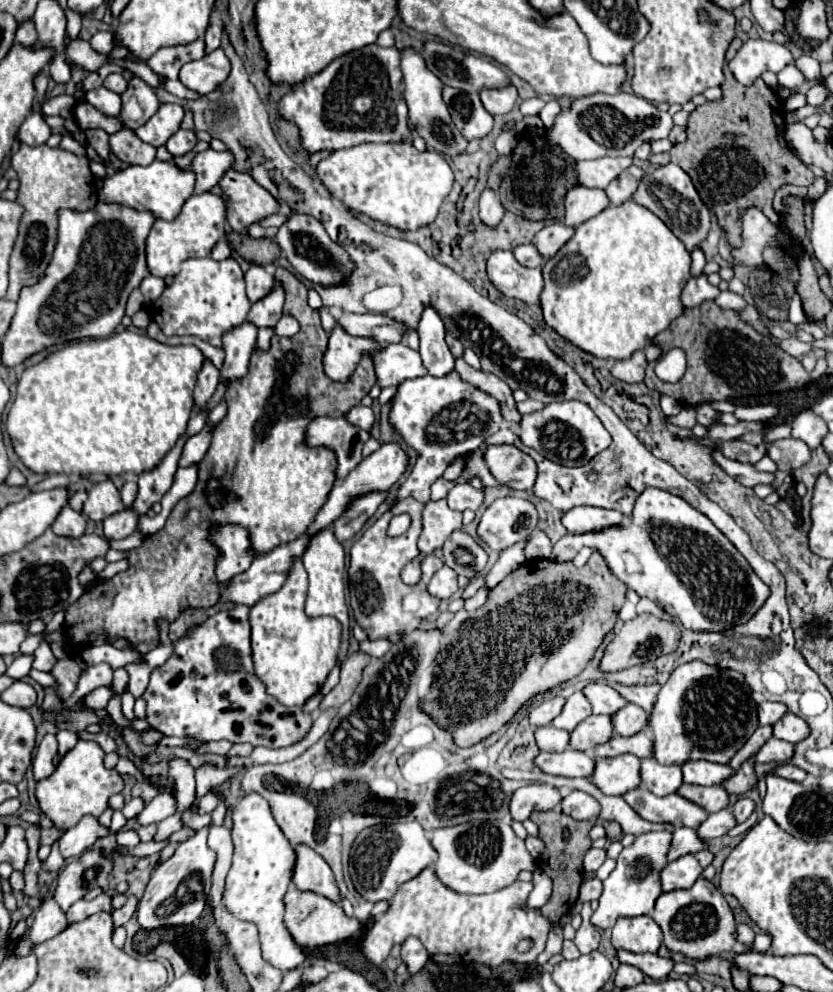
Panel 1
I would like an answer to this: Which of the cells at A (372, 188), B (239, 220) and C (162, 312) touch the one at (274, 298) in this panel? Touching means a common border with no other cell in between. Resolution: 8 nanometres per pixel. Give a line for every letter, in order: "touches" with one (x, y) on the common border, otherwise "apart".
A: apart
B: apart
C: touches (248, 312)

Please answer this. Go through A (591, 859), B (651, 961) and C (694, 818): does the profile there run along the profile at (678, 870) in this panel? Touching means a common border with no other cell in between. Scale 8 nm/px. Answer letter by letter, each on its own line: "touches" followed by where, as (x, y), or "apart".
A: apart
B: apart
C: apart

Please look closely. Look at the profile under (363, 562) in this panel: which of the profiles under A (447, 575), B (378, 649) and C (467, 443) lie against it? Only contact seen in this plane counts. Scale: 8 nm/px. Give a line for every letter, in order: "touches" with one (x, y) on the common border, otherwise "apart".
A: touches (428, 584)
B: touches (381, 639)
C: touches (412, 499)

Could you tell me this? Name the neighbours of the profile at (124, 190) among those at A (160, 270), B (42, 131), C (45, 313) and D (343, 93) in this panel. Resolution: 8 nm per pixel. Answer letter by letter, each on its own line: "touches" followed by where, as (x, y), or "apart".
A: touches (179, 211)
B: apart
C: touches (129, 207)
D: apart

